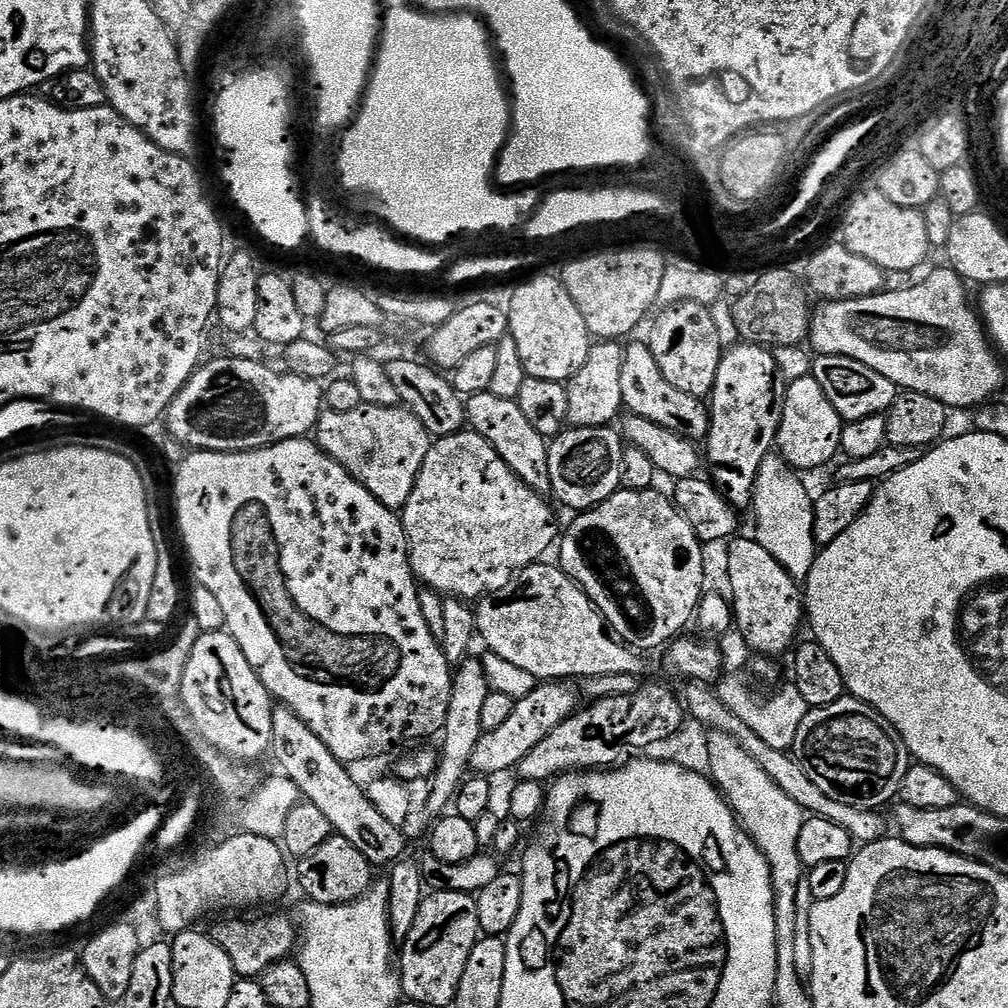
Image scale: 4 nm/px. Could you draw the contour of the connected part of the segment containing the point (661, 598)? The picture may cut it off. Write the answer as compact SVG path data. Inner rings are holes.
M657 490L646 492L616 492L596 508L581 511L579 523L589 533L605 532L620 551L632 580L648 603L650 620L656 623L656 636L664 645L677 639L688 623L693 623L700 607L704 587L705 545L694 534L684 513Z

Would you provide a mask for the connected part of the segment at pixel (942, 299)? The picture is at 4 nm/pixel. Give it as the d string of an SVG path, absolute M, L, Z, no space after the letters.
M950 266L943 267L934 269L925 280L923 278L912 285L910 290L901 290L898 293L885 290L883 292L875 292L873 296L863 296L853 300L830 300L820 302L818 306L816 304L814 311L811 313L811 351L821 356L854 358L858 362L870 366L870 370L878 370L878 374L882 374L882 378L890 378L890 382L894 382L897 389L906 392L917 392L918 394L930 394L930 398L938 398L938 402L945 404L949 410L956 410L956 408L969 408L969 410L972 410L985 402L991 401L995 397L992 395L999 390L1000 383L1004 380L1004 368L1000 365L1002 363L1001 357L998 355L997 349L986 331L986 325L980 319L973 301L972 304L968 301L969 285L953 268Z

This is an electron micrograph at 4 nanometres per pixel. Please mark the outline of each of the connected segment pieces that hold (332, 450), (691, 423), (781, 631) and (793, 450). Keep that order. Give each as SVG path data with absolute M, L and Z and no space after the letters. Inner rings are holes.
M362 403L354 410L325 411L316 422L314 439L331 460L339 462L357 482L366 486L366 490L370 490L370 494L374 494L374 498L378 498L378 502L393 510L403 509L404 503L410 498L414 482L422 470L422 462L426 462L426 454L434 443L426 426L422 426L422 422L418 422L416 415L407 408L403 406L387 408Z
M647 343L627 345L622 358L622 398L624 408L631 415L641 416L671 432L679 432L687 440L700 442L707 437L709 409L705 401L698 396L682 394L666 378L662 378L662 370L658 370L658 362L654 362L654 354Z
M755 538L740 539L733 539L727 545L728 584L732 587L730 603L734 624L737 629L740 627L740 632L744 635L745 642L753 648L753 653L761 657L776 658L779 652L786 651L788 647L791 649L797 643L800 620L802 624L806 616L802 588L772 557L770 550L763 548Z
M811 375L798 378L787 385L775 447L793 470L820 468L838 456L844 425L845 421L840 419L816 379Z

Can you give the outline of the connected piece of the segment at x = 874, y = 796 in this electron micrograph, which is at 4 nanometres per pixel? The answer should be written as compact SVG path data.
M845 694L830 706L811 709L806 714L798 728L794 755L802 770L806 770L811 780L830 798L846 802L846 806L873 810L883 809L883 804L891 805L899 797L902 778L906 778L910 767L908 747L892 729L891 722L851 694Z

